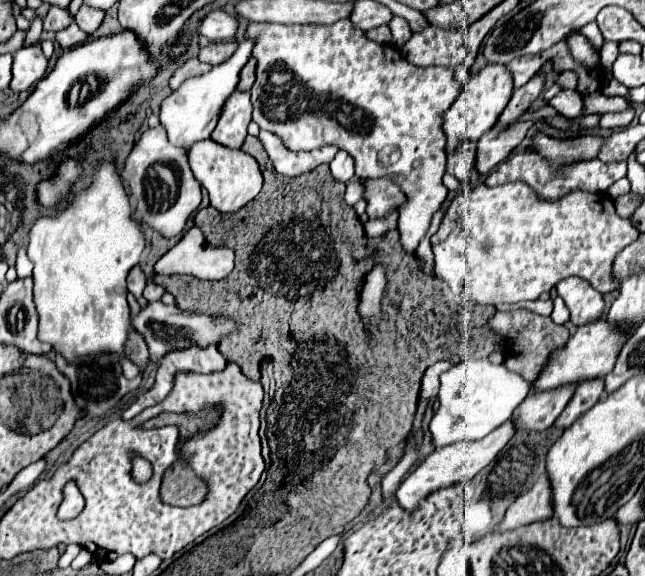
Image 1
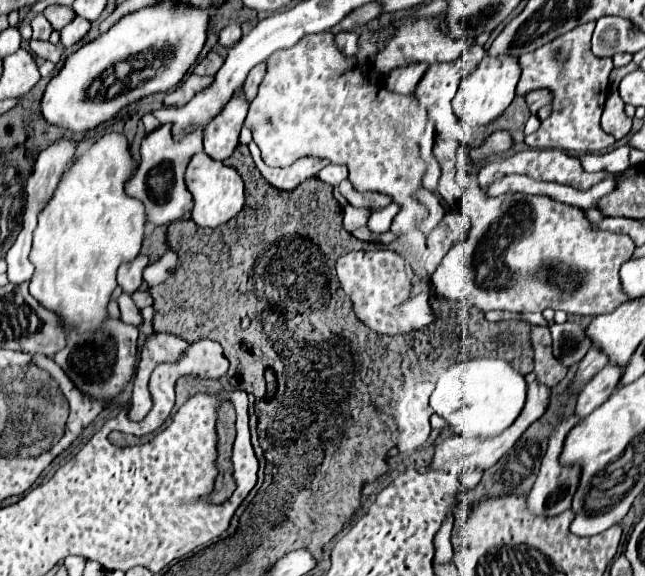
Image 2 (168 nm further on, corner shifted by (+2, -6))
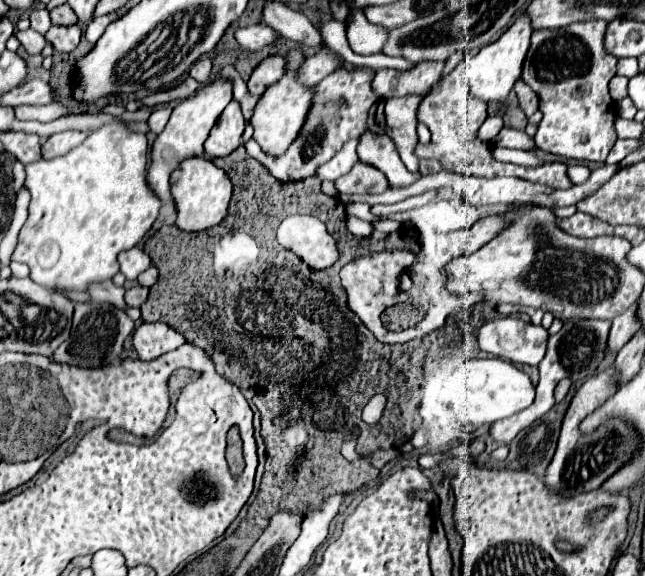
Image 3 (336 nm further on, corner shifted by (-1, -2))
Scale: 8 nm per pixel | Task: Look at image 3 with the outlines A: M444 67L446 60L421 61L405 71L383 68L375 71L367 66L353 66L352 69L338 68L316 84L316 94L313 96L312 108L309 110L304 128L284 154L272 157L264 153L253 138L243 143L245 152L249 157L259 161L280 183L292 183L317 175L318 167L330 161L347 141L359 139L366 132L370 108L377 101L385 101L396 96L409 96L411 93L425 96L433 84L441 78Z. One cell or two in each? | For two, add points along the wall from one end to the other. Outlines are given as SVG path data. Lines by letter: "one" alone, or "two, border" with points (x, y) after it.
A: two, border (376, 71), (371, 87), (379, 99)

